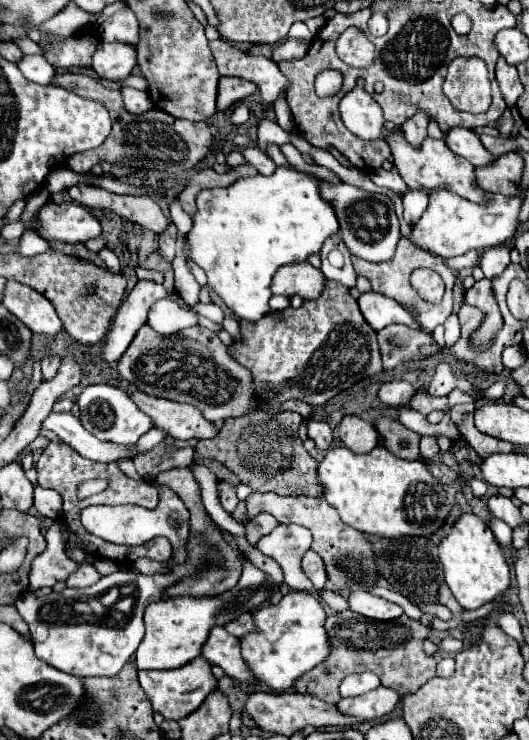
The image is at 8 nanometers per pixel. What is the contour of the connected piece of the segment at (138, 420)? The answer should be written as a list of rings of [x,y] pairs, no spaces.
[[[88,385],[80,397],[78,397],[78,407],[80,407],[80,423],[86,431],[94,433],[96,439],[100,441],[112,441],[120,445],[134,445],[140,435],[144,435],[148,429],[152,429],[150,417],[146,417],[126,395],[126,391],[112,387],[112,385]]]

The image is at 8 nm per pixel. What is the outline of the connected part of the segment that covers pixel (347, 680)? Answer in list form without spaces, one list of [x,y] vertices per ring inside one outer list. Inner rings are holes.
[[[358,673],[358,675],[348,675],[340,683],[340,695],[342,697],[354,697],[368,693],[372,689],[380,687],[380,679],[374,673]]]

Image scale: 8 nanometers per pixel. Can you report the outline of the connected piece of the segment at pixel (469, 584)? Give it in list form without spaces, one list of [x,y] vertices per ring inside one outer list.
[[[462,513],[456,519],[450,533],[438,545],[438,559],[448,587],[464,609],[478,609],[510,587],[510,567],[504,551],[496,543],[490,527],[474,513]]]

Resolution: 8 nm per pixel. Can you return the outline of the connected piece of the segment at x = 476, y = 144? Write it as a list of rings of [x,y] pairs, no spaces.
[[[452,127],[444,133],[444,143],[460,157],[468,159],[474,167],[494,161],[494,157],[484,149],[478,135],[464,127]]]

